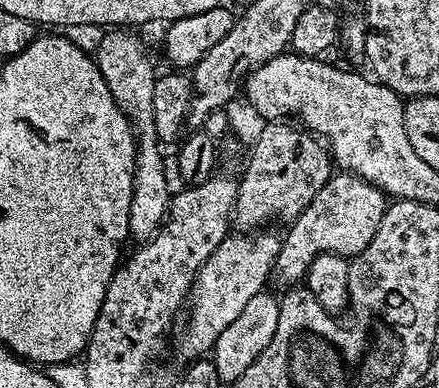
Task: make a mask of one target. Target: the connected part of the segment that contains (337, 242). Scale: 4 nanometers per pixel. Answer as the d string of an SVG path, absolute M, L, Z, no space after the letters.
M332 173L321 192L317 192L295 221L286 227L287 235L282 235L275 261L274 281L279 281L283 288L302 283L309 272L309 264L313 264L319 254L339 254L348 260L354 258L365 249L369 240L373 240L373 236L377 236L377 228L388 205L388 195L356 174Z

